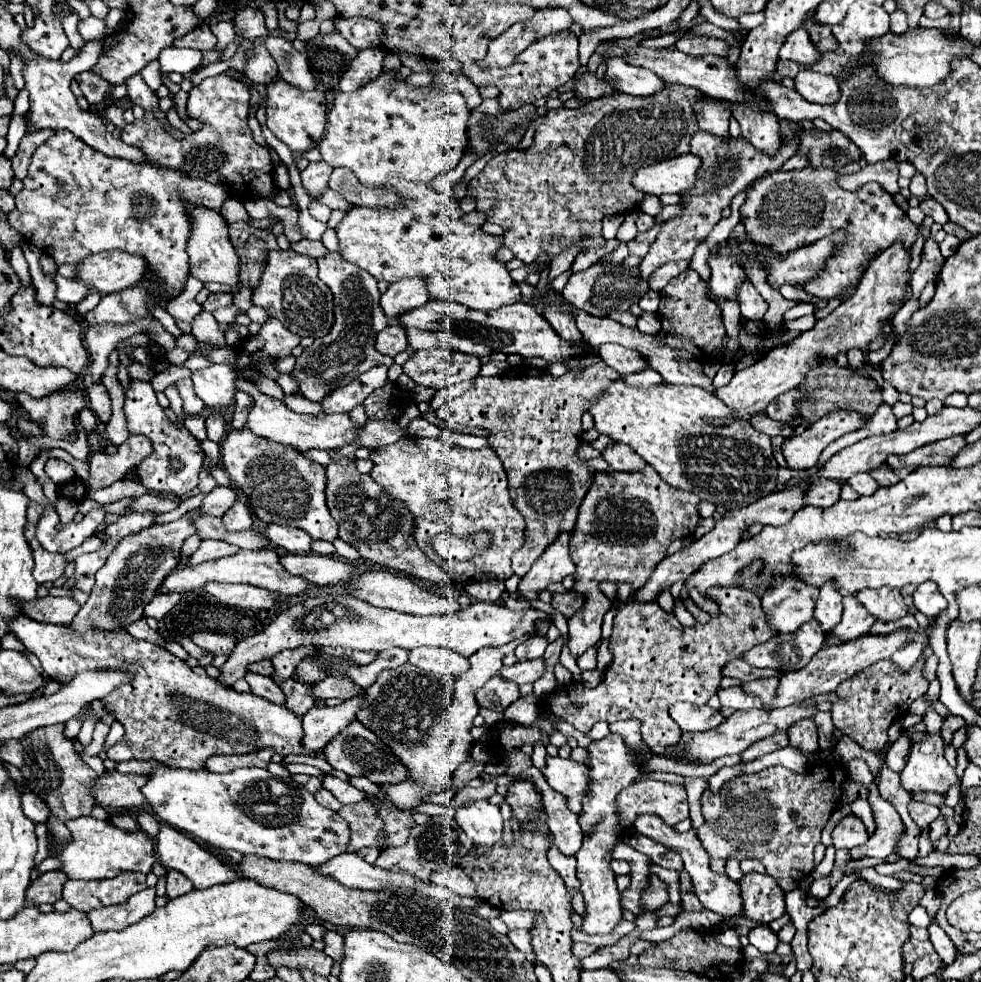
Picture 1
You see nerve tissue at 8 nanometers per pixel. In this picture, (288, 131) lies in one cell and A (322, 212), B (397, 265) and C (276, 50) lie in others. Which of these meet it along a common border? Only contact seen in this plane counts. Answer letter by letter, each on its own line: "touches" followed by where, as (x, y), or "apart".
A: apart
B: touches (325, 128)
C: touches (296, 86)

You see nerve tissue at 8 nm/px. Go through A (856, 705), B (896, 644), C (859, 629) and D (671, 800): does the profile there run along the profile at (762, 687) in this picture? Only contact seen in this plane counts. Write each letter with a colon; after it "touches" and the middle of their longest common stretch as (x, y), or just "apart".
A: apart
B: touches (775, 695)
C: apart
D: apart

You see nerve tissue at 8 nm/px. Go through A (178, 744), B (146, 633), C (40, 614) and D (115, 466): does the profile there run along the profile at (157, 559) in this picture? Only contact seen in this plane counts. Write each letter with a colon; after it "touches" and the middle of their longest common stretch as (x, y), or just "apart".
A: touches (94, 628)
B: touches (133, 622)
C: touches (74, 616)
D: apart

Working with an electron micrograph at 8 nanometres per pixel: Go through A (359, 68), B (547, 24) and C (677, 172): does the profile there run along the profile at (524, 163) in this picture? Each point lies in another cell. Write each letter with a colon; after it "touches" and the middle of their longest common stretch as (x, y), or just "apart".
A: apart
B: apart
C: touches (649, 165)

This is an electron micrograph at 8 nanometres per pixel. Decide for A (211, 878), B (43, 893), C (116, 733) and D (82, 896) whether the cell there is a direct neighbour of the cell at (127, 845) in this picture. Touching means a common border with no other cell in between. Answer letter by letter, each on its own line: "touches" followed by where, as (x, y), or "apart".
A: touches (154, 851)
B: touches (63, 873)
C: apart
D: touches (107, 878)

